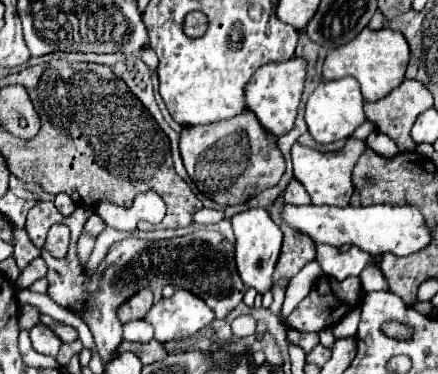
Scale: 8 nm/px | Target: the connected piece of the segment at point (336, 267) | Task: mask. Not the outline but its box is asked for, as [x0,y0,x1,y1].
[317,244,381,280]

